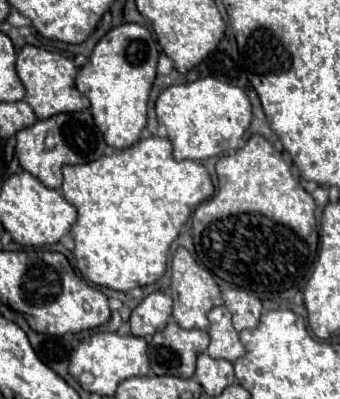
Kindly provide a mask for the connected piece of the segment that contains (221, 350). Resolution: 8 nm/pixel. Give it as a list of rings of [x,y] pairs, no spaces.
[[[215,307],[209,311],[209,357],[213,359],[227,359],[231,363],[235,363],[239,357],[245,355],[245,347],[239,341],[237,331],[231,325],[231,313],[227,311],[227,307]]]

